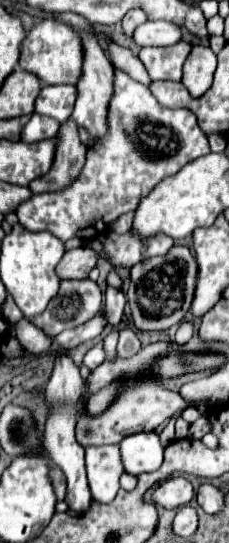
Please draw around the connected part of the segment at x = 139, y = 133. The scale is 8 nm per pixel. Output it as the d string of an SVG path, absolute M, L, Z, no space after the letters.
M118 68L114 74L114 94L108 104L106 124L108 124L106 134L98 140L98 144L94 148L88 148L86 164L80 170L80 176L72 184L68 184L66 188L62 188L58 192L30 196L26 202L22 202L16 208L16 216L24 228L28 228L30 232L48 230L64 242L74 238L74 234L78 234L78 230L94 228L98 232L104 232L122 214L134 210L138 206L138 202L144 196L148 196L160 180L164 180L170 174L176 174L190 160L210 154L208 138L200 130L196 116L190 110L170 110L170 108L160 106L158 100L152 96L150 88L146 88L144 84L130 78L126 72L122 72Z

